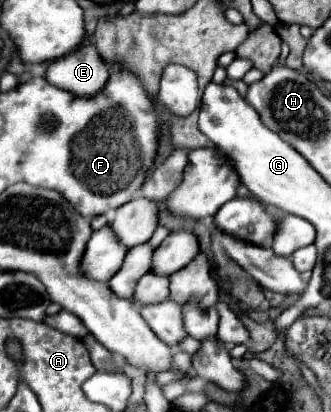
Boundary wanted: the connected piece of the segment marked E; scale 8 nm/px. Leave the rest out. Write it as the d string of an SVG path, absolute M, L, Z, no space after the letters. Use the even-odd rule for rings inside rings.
M84 42L76 52L52 62L46 80L74 96L90 98L102 92L108 76L108 66L98 56L96 46Z

